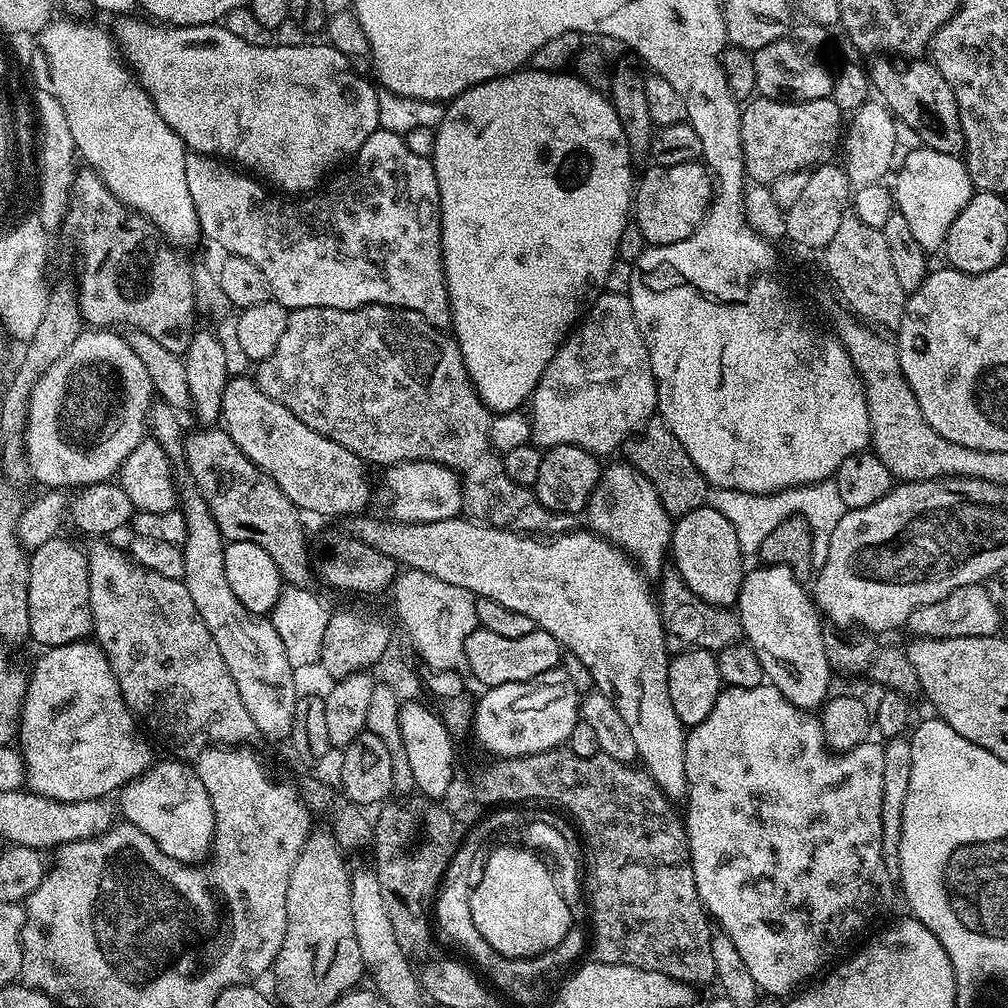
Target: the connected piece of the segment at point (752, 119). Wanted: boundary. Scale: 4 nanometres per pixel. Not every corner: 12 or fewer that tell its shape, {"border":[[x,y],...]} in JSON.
{"border":[[830,98],[753,99],[744,170],[771,185],[825,163],[842,140]]}

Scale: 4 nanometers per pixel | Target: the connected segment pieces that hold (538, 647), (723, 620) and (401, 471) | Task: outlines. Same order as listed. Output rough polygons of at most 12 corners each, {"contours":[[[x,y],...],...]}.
{"contours":[[[477,626],[463,663],[488,688],[561,667],[554,634],[502,638]],[[675,570],[658,583],[669,653],[737,643],[740,617]],[[443,464],[383,469],[380,504],[398,522],[460,516],[462,480]]]}

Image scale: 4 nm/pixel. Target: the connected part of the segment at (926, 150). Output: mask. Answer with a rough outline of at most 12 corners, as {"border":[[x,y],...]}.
{"border":[[927,146],[901,160],[895,211],[939,253],[974,195],[960,156]]}

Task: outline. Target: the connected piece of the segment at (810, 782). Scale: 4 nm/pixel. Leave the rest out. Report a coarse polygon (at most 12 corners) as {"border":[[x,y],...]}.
{"border":[[767,682],[684,738],[700,901],[781,998],[892,908],[884,749]]}

